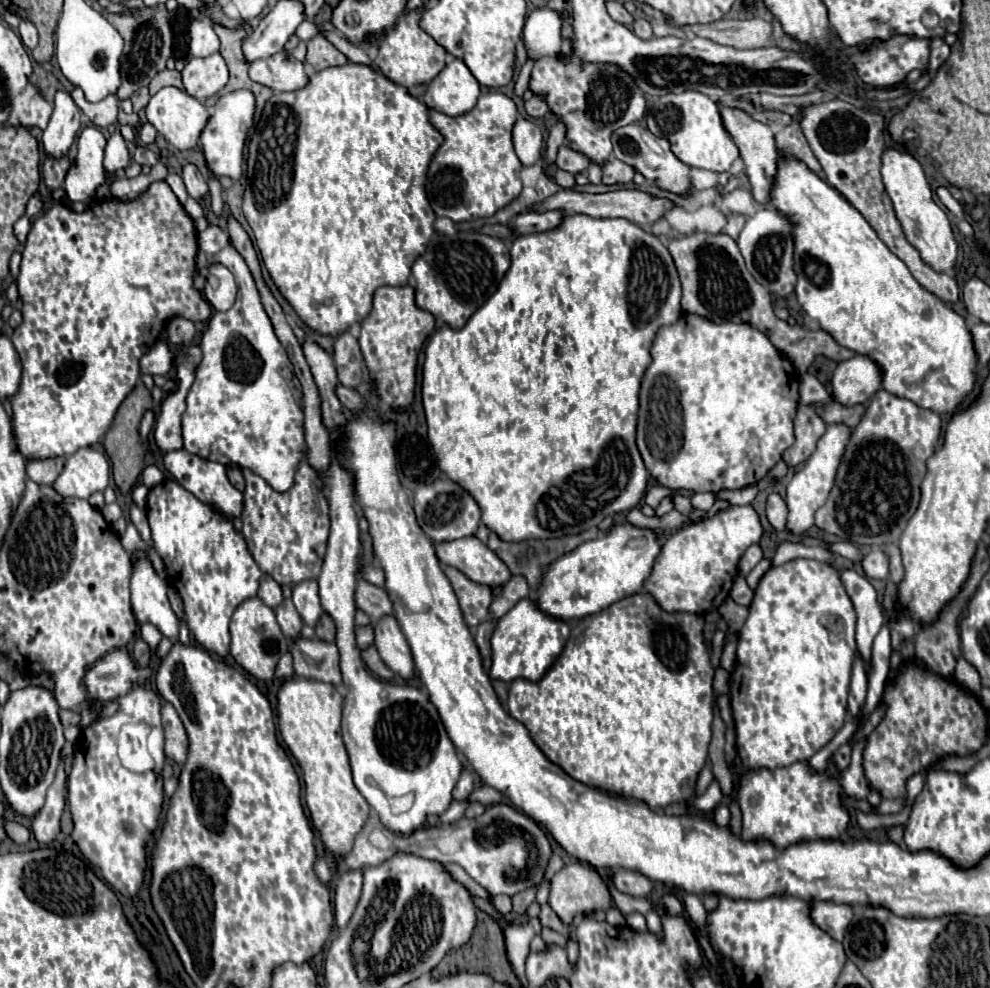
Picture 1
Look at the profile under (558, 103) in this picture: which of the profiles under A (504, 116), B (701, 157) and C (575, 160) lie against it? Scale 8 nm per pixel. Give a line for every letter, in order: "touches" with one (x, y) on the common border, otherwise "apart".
A: apart
B: touches (645, 111)
C: touches (578, 150)

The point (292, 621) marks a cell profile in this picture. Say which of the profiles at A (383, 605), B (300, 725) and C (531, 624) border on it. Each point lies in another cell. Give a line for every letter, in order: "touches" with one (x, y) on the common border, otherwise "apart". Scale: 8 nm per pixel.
A: apart
B: apart
C: apart

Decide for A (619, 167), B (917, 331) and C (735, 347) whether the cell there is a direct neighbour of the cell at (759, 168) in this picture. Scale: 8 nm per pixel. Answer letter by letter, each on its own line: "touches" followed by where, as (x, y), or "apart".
A: apart
B: touches (772, 177)
C: apart

